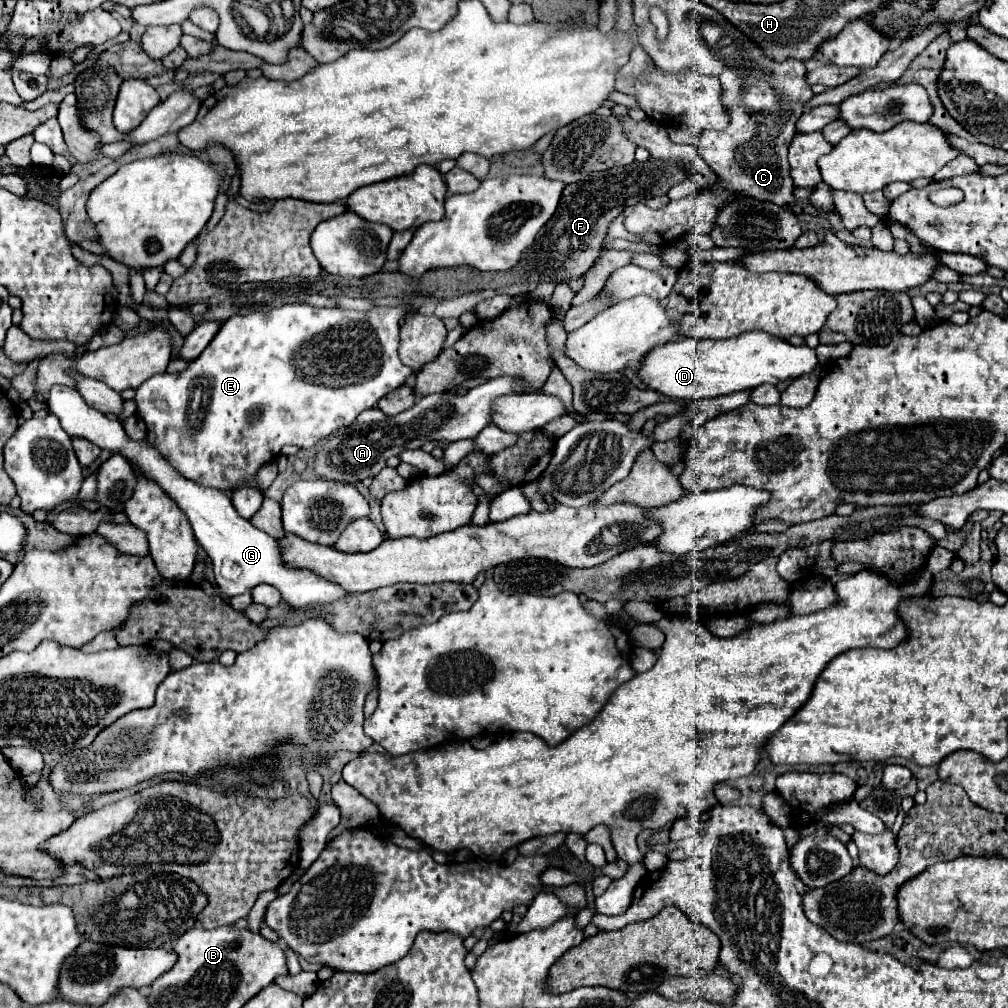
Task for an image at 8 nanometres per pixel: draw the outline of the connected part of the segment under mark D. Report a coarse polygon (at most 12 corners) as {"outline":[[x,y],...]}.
{"outline":[[750,330],[654,348],[638,374],[702,400],[796,380],[812,348]]}

